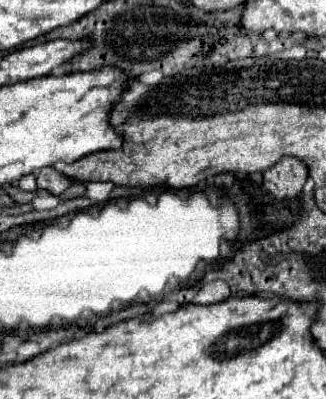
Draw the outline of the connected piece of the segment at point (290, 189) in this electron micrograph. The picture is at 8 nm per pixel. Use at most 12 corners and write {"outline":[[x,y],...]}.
{"outline":[[284,157],[264,171],[264,189],[276,199],[296,197],[308,169]]}

